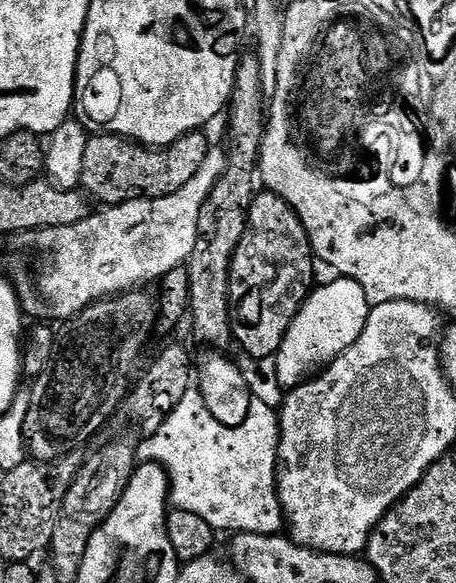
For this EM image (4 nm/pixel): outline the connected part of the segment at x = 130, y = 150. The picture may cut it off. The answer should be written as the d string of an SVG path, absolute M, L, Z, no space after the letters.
M202 130L191 131L168 147L157 148L144 147L120 135L92 134L85 145L85 162L81 164L82 190L99 205L169 197L197 177L197 169L201 169L209 150L203 134Z

